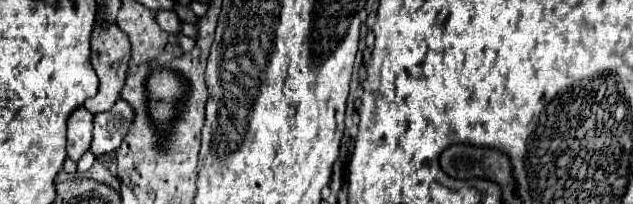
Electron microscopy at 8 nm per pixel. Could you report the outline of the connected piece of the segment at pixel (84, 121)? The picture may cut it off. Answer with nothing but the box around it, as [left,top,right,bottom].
[68,107,92,163]

